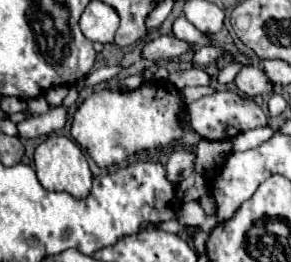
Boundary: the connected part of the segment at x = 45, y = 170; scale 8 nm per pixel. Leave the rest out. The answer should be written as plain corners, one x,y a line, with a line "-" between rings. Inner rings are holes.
53,135
49,139
45,139
37,149
35,149
35,157
33,157
33,165
39,177
39,183
47,189
47,191
67,191
73,197
87,197
91,191
91,169
87,165
87,159
83,155
83,151
75,145
75,141
63,137
63,135

